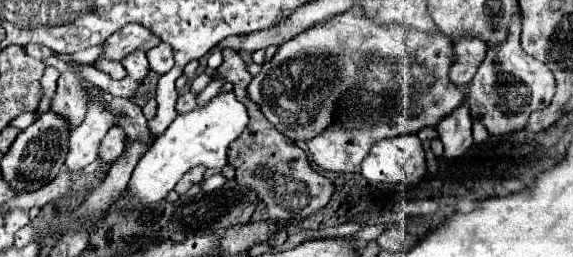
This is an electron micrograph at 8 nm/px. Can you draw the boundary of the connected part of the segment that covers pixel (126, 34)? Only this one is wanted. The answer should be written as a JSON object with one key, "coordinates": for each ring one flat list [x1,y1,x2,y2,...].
{"coordinates":[[130,24,130,26,124,26,122,30,116,30,112,36,108,36,102,42,102,56,98,60,106,58,106,60,122,62,130,52,134,50,146,52,158,44,160,44,160,38,150,34,150,30,138,24]]}

